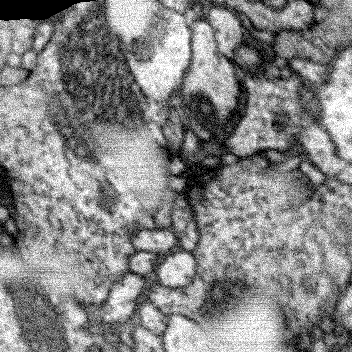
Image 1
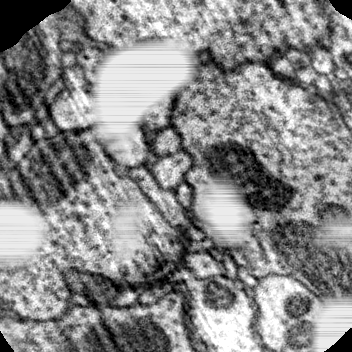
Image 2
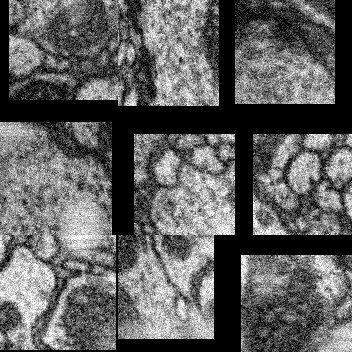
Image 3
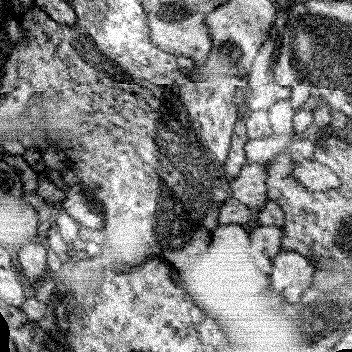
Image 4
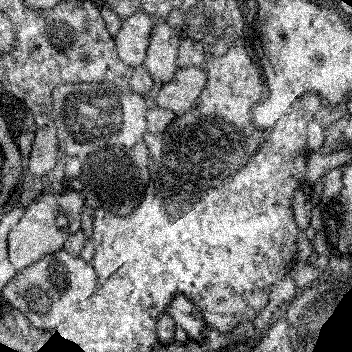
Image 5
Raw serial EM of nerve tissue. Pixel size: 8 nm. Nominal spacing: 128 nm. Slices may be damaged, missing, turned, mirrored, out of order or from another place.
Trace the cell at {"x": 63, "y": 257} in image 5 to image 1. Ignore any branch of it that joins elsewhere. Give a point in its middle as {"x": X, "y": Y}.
{"x": 158, "y": 46}

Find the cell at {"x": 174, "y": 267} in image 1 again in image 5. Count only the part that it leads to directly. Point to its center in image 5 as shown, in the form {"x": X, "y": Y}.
{"x": 160, "y": 63}

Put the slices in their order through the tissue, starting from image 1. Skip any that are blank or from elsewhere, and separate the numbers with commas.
1, 2, 3, 4, 5

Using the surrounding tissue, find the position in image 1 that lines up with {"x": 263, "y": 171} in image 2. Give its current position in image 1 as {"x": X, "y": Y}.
{"x": 91, "y": 180}

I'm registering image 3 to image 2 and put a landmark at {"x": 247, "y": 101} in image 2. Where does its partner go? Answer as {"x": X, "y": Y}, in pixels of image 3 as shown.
{"x": 183, "y": 77}

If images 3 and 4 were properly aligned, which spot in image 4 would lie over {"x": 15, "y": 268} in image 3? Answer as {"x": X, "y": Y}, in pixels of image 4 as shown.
{"x": 230, "y": 0}

